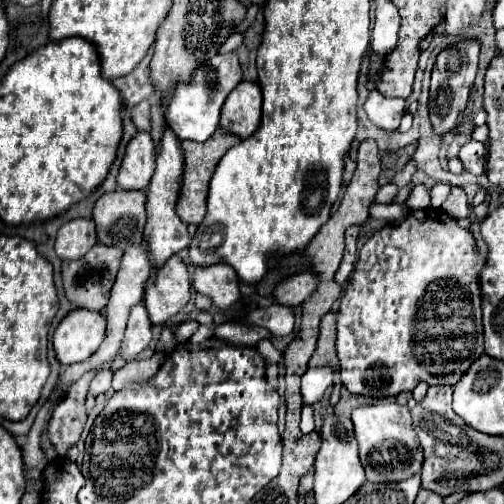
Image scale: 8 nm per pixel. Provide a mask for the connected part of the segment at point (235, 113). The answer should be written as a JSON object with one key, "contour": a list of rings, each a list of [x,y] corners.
{"contour":[[[242,80],[242,84],[238,84],[238,88],[234,88],[234,92],[230,92],[230,96],[226,98],[220,128],[244,140],[252,136],[254,130],[258,128],[260,114],[262,114],[260,86],[256,82]]]}

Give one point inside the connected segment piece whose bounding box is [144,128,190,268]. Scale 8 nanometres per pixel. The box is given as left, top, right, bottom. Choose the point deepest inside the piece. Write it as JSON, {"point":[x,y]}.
{"point":[164,234]}

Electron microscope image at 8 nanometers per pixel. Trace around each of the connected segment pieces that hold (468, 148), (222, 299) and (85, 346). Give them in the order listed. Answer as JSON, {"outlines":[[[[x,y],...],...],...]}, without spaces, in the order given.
{"outlines":[[[[470,140],[468,144],[464,144],[458,152],[458,158],[462,160],[464,170],[480,176],[484,172],[484,164],[486,164],[486,146],[482,142]]],[[[214,264],[210,268],[196,268],[194,272],[196,292],[212,298],[220,310],[228,310],[232,304],[240,302],[238,278],[234,268],[226,264]]],[[[76,308],[66,314],[52,336],[52,346],[60,364],[88,360],[106,336],[106,318],[100,312]]]]}

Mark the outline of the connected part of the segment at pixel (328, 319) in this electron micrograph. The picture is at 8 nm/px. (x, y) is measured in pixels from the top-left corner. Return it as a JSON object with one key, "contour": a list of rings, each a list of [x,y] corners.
{"contour":[[[328,312],[322,318],[322,324],[320,324],[318,348],[316,348],[316,352],[314,352],[312,360],[310,360],[310,368],[330,366],[330,368],[338,370],[340,368],[340,362],[338,362],[338,356],[336,356],[334,344],[336,344],[336,314]]]}

